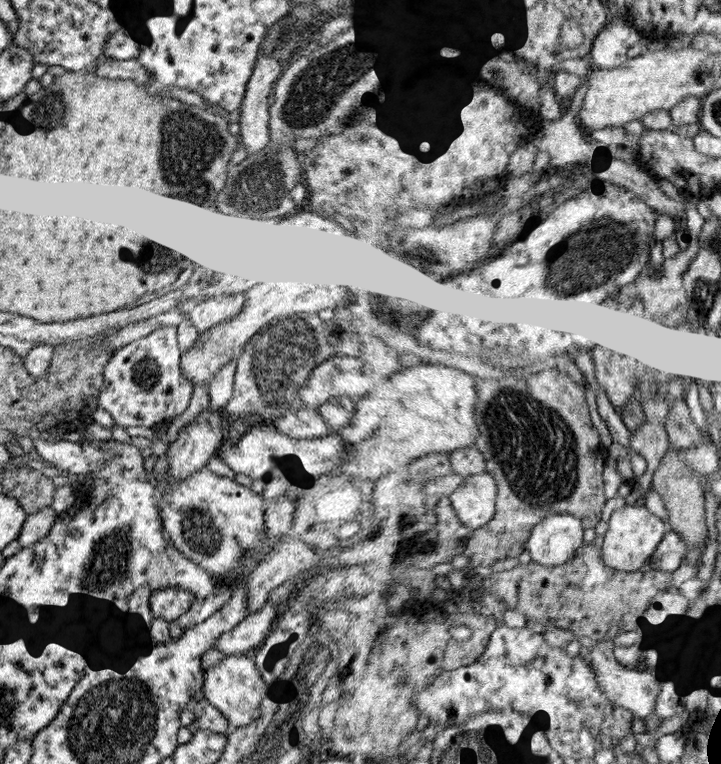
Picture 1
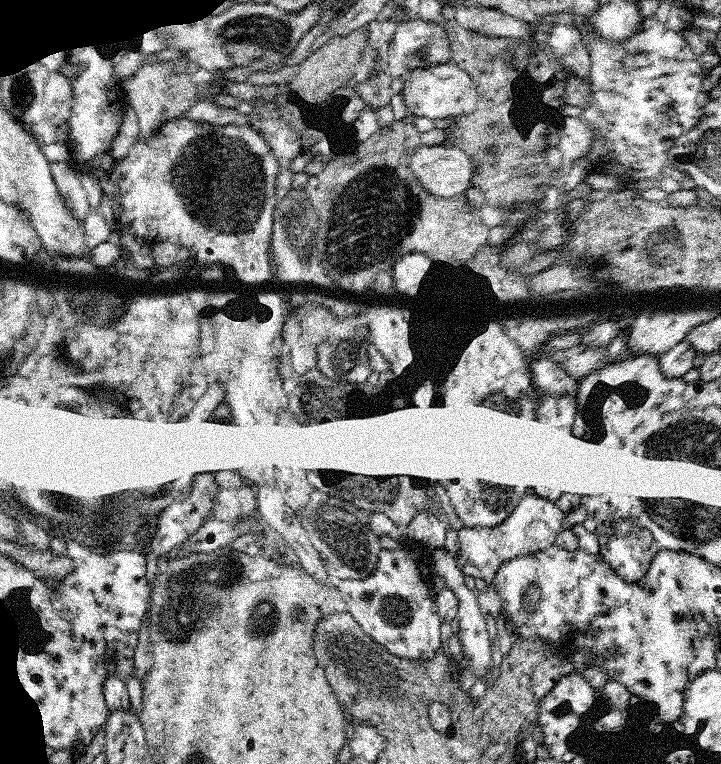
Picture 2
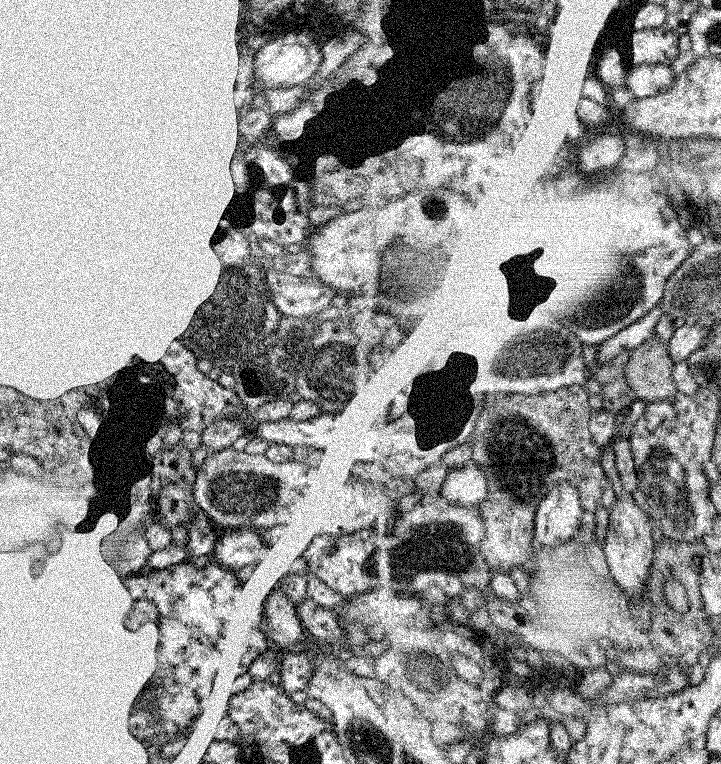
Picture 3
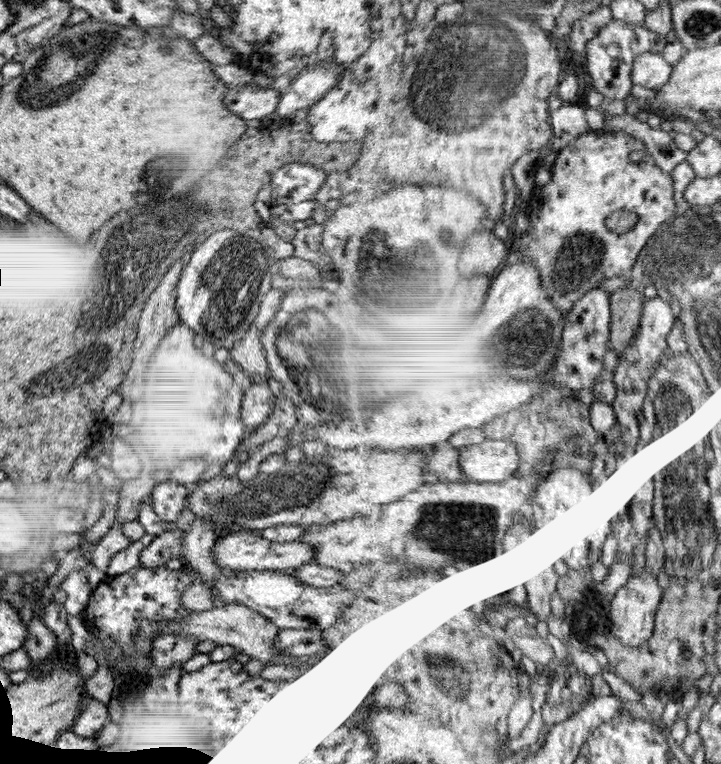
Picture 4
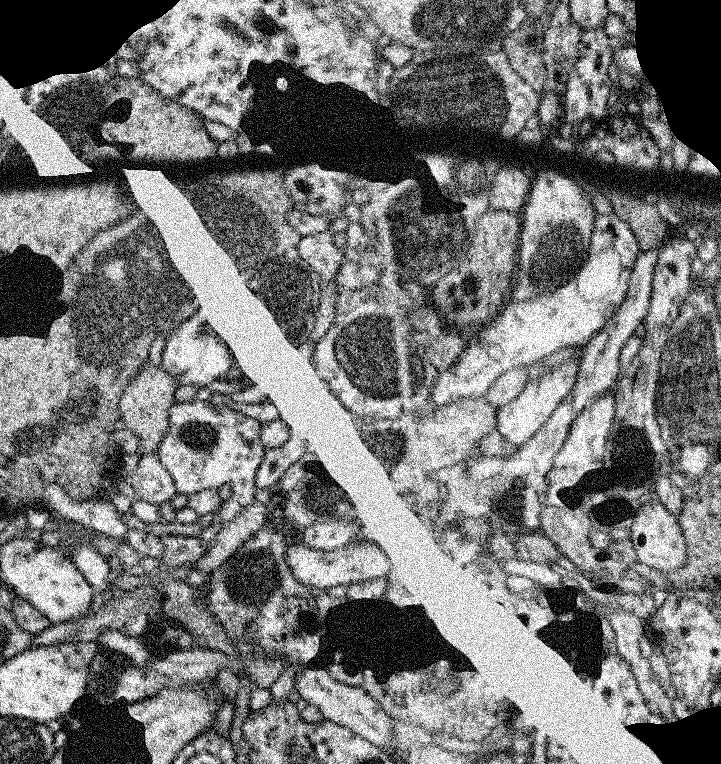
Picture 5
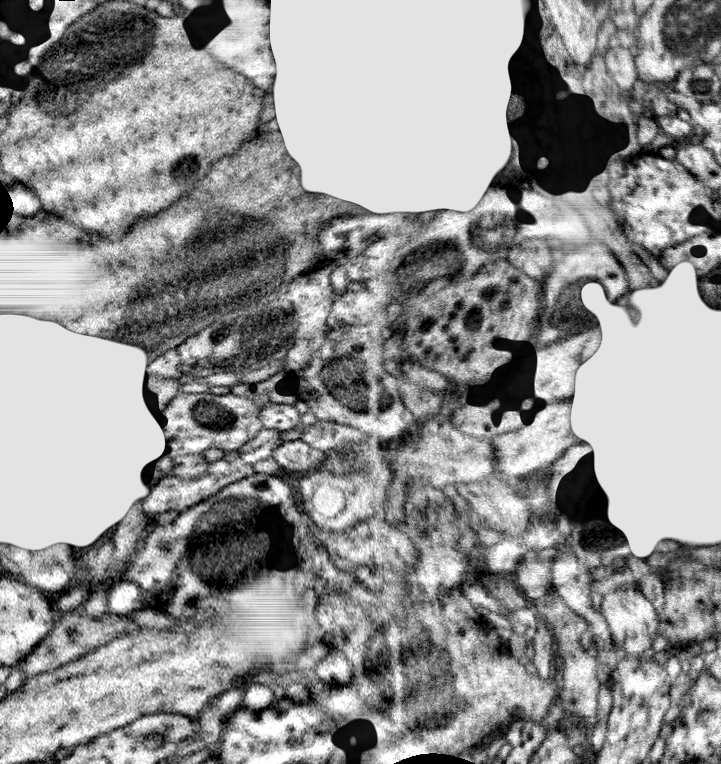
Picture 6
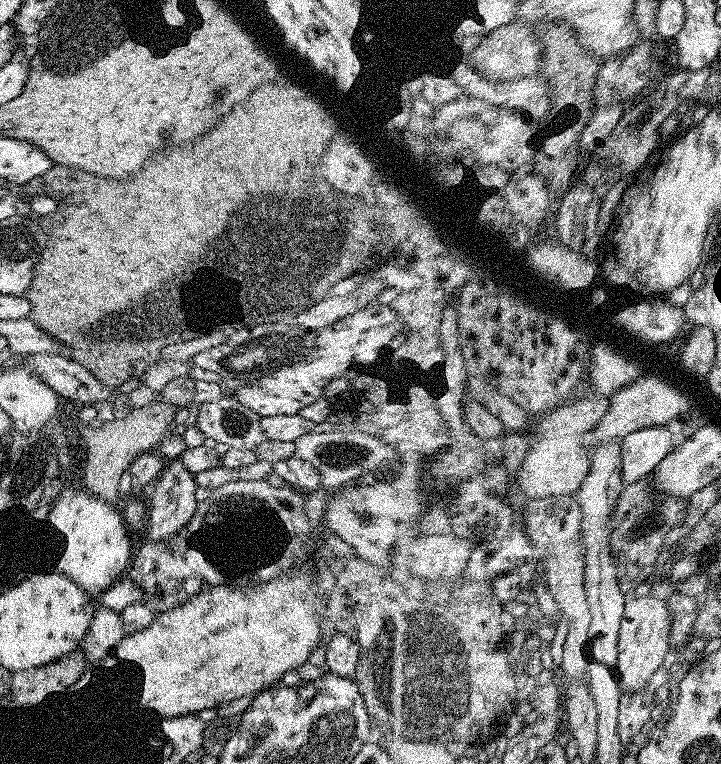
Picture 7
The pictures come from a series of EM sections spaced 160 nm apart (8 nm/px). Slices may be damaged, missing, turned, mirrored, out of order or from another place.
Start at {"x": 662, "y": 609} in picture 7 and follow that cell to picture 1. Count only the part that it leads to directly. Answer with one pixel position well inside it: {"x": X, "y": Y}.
{"x": 633, "y": 536}

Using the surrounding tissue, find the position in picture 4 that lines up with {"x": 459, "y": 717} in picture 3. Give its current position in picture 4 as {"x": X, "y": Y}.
{"x": 482, "y": 727}

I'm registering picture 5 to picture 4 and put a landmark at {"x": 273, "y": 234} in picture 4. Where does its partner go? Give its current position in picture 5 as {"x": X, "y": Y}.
{"x": 299, "y": 246}

